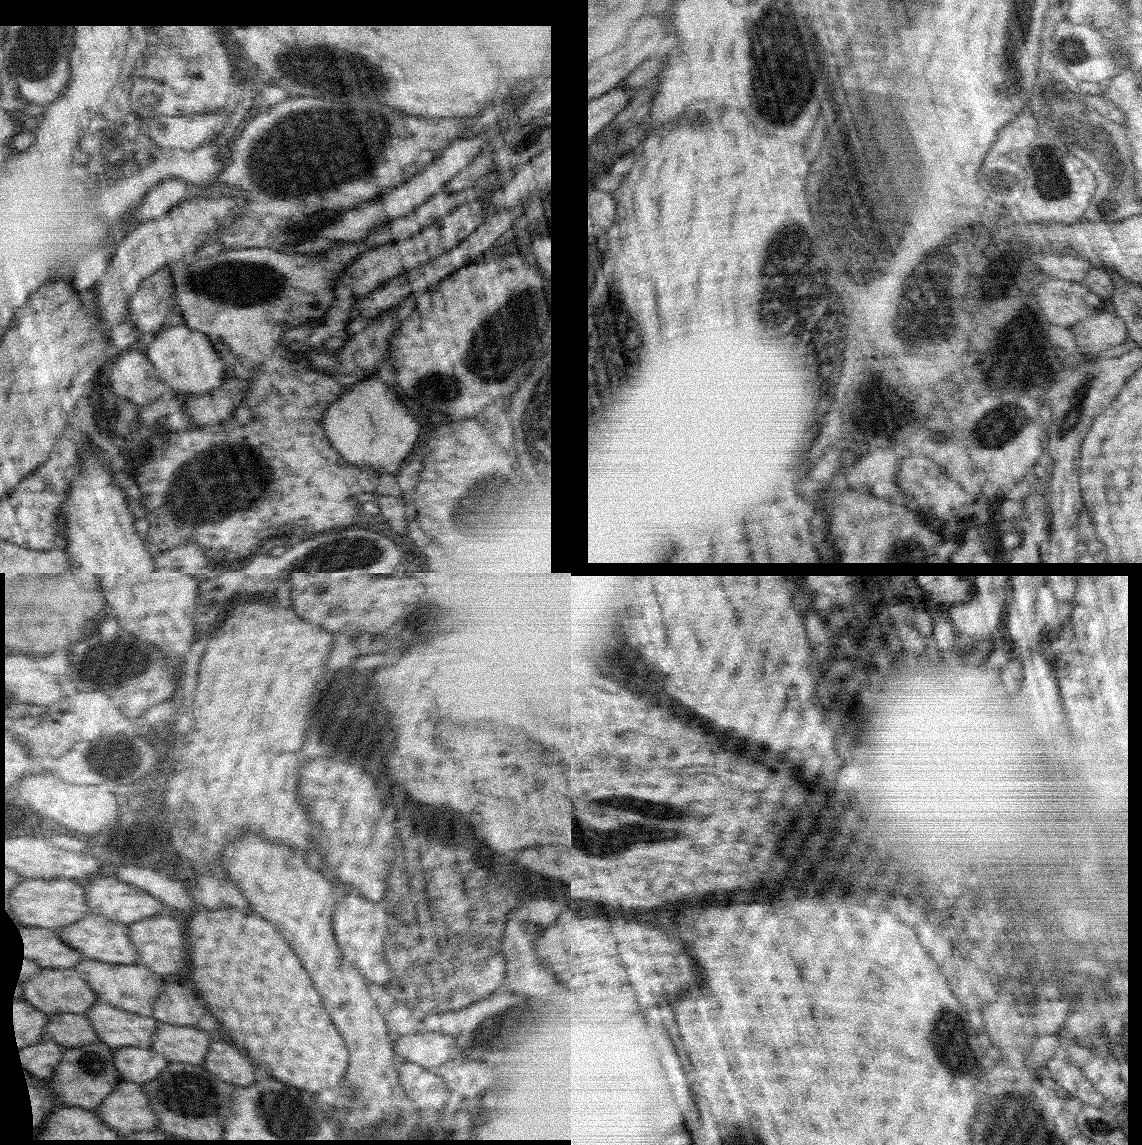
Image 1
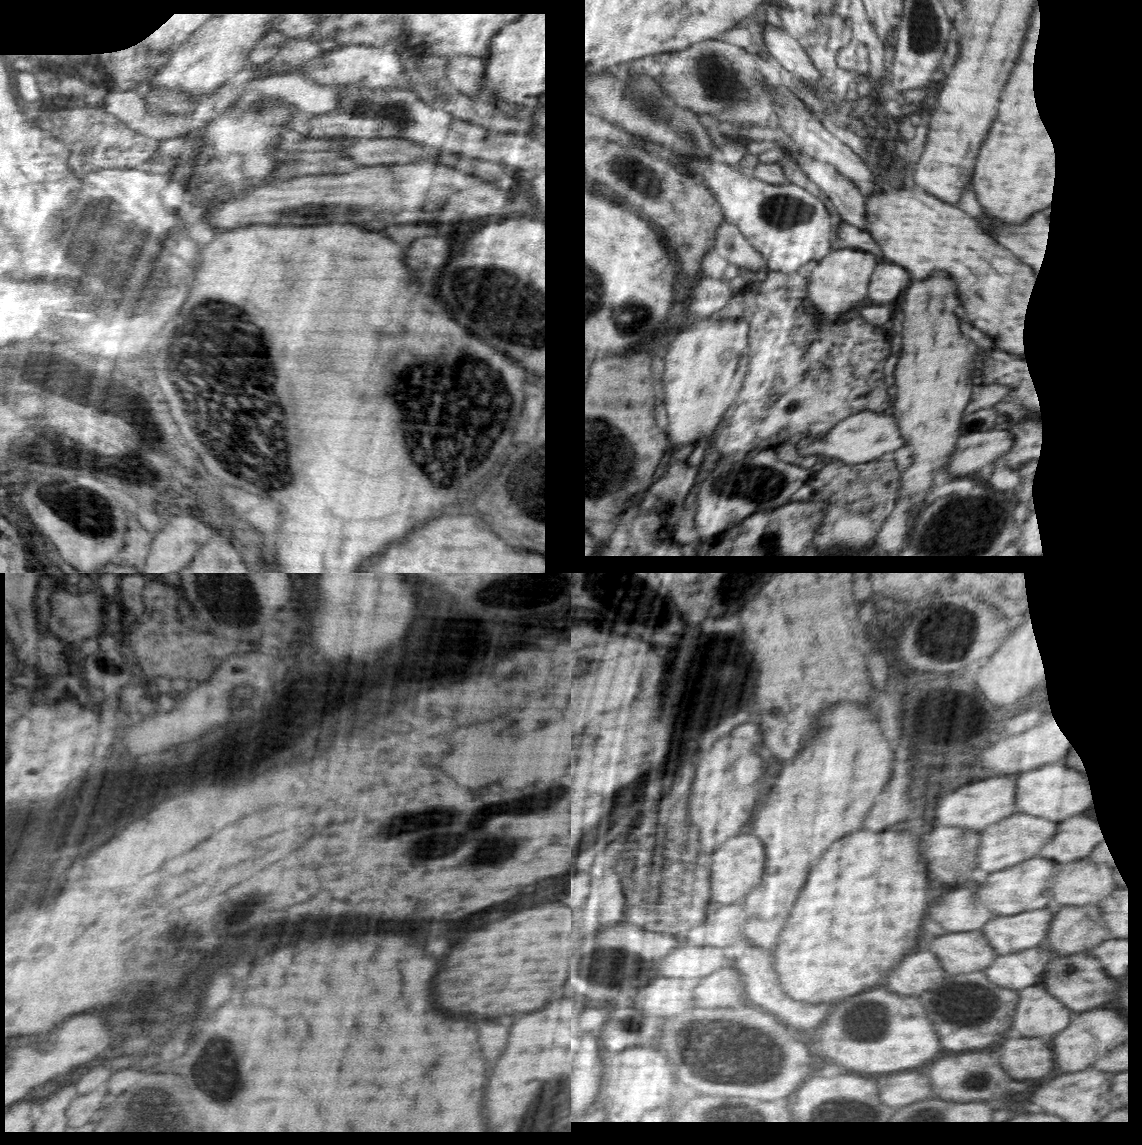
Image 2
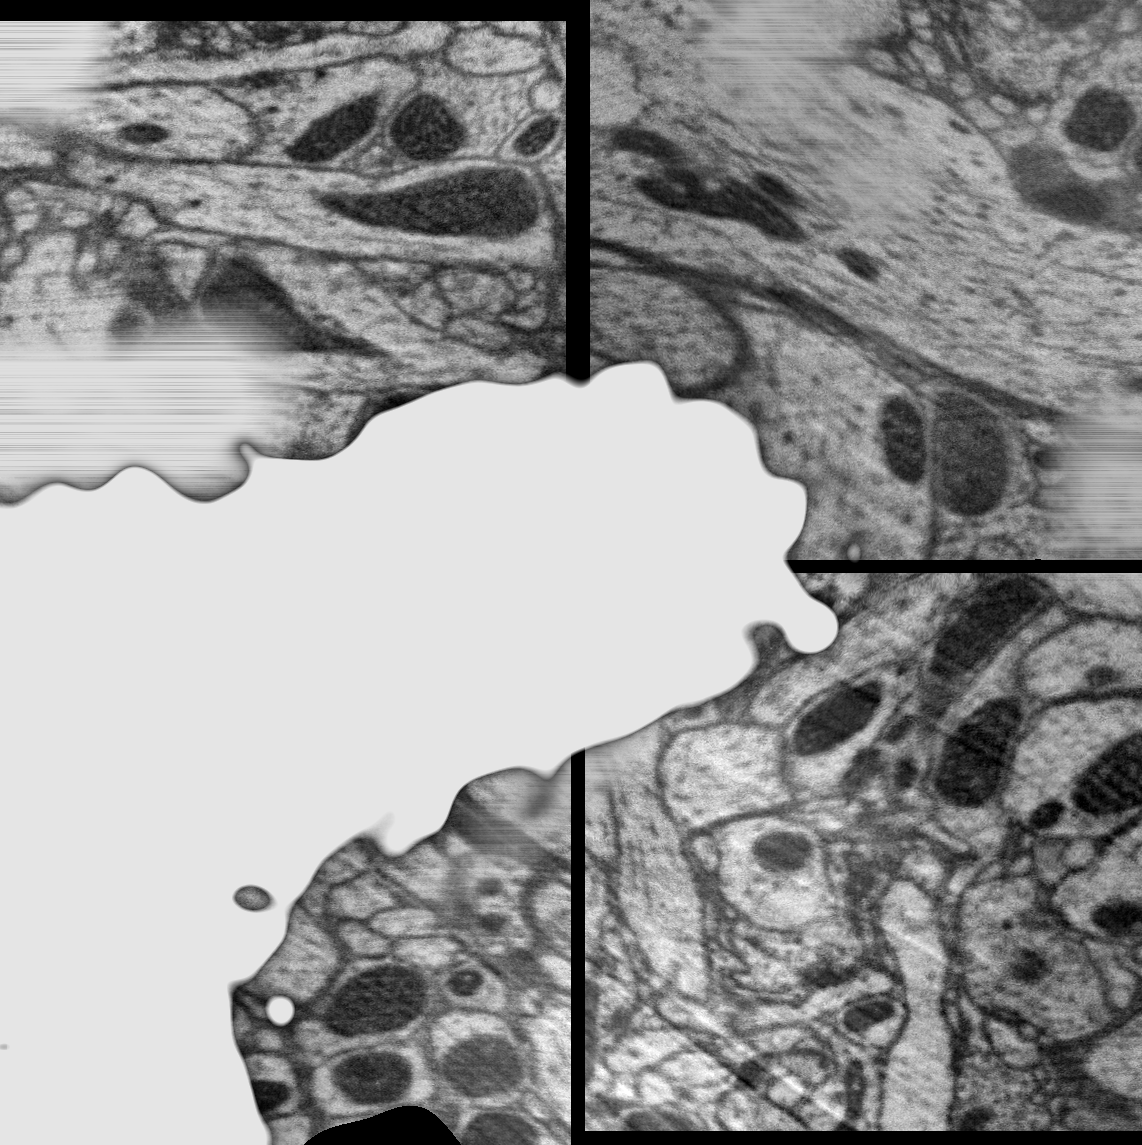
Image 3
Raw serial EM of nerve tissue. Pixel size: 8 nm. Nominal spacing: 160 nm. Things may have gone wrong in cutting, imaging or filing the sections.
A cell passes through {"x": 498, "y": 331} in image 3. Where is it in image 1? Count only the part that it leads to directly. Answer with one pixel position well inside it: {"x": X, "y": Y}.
{"x": 1099, "y": 332}

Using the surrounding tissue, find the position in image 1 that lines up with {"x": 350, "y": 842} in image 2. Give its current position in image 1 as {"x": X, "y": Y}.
{"x": 782, "y": 833}

